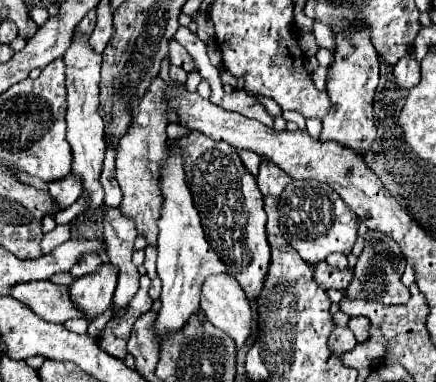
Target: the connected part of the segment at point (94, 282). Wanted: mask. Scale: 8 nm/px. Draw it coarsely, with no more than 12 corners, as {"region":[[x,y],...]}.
{"region":[[101,264],[73,280],[71,302],[87,322],[111,308],[117,270]]}

